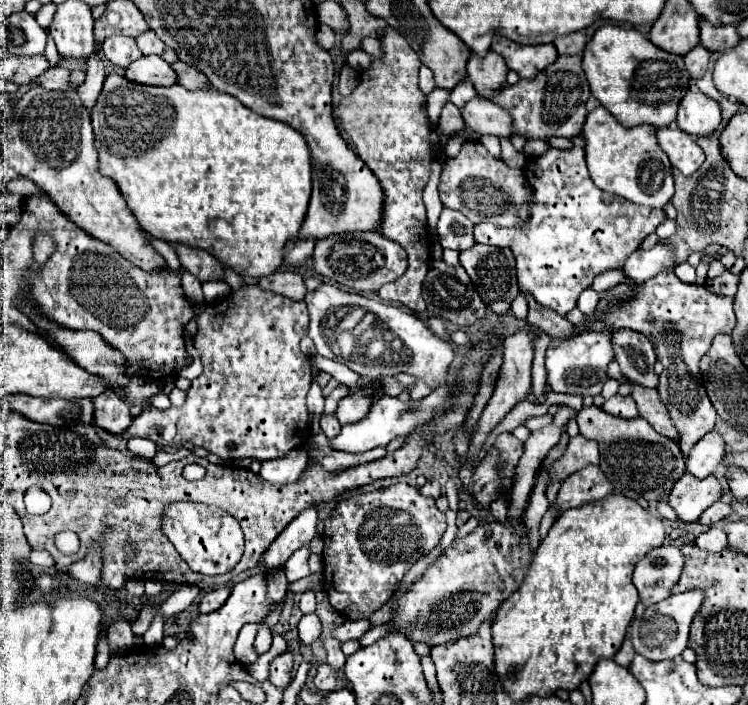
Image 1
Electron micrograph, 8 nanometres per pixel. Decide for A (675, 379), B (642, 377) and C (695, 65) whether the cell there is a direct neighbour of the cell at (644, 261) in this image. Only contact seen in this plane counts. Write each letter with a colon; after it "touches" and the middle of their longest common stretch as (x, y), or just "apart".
A: touches (653, 276)
B: apart
C: apart

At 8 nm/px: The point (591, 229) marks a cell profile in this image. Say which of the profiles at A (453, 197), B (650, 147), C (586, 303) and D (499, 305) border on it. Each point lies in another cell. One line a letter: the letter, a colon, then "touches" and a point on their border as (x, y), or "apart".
A: touches (498, 225)
B: touches (606, 191)
C: touches (580, 295)
D: touches (512, 254)

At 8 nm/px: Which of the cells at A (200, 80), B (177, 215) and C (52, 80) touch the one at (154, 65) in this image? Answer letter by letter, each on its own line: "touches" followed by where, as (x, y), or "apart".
A: touches (175, 71)
B: touches (147, 84)
C: apart

